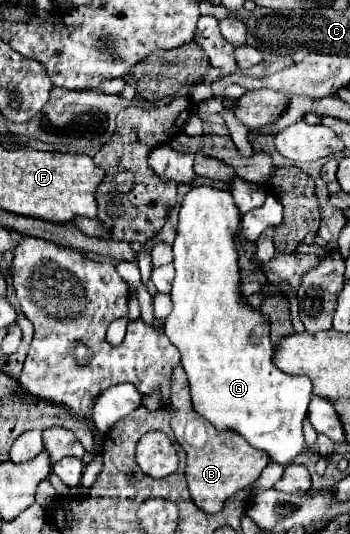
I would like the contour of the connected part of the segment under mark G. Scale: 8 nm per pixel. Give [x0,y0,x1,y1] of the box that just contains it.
[164,186,312,466]

